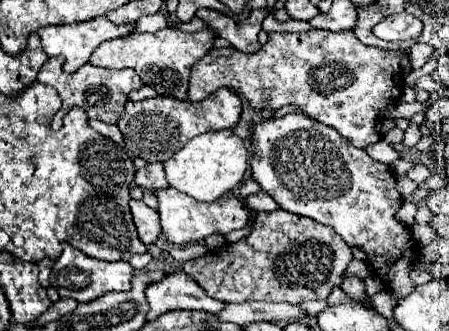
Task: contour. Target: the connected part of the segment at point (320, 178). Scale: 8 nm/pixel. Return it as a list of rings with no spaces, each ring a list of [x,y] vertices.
[[[298,112],[288,114],[288,118],[256,124],[252,134],[252,148],[252,178],[280,204],[282,210],[322,222],[334,228],[336,234],[340,234],[350,248],[356,246],[364,250],[370,266],[390,288],[396,300],[406,298],[416,288],[410,280],[410,272],[412,264],[418,260],[418,244],[412,242],[410,228],[396,218],[396,212],[402,206],[402,196],[396,190],[396,176],[386,164],[372,160],[366,150],[354,148],[348,140],[342,140],[342,136],[338,136],[338,132],[334,132],[332,128],[318,124]]]

